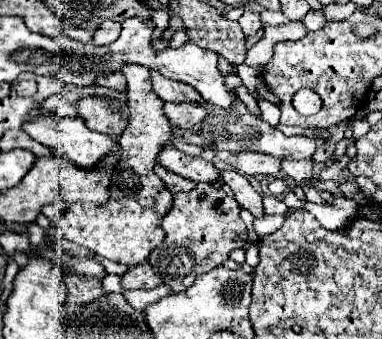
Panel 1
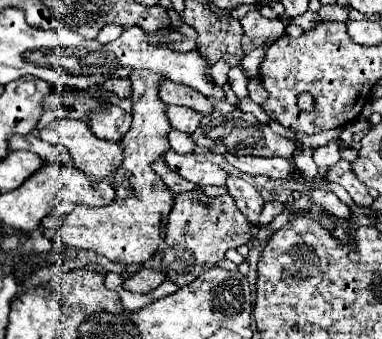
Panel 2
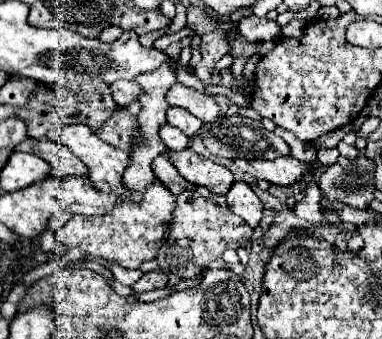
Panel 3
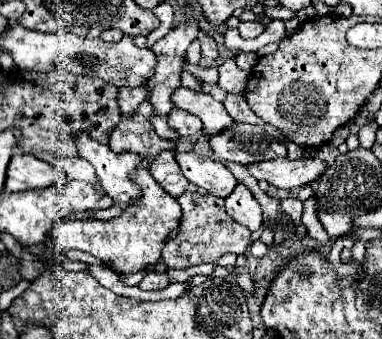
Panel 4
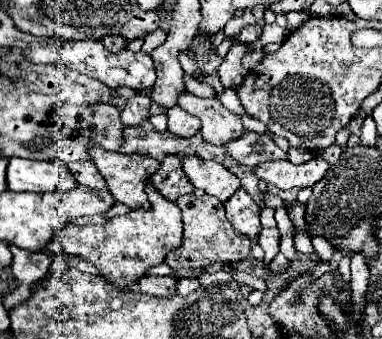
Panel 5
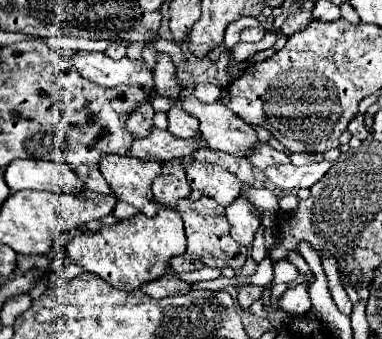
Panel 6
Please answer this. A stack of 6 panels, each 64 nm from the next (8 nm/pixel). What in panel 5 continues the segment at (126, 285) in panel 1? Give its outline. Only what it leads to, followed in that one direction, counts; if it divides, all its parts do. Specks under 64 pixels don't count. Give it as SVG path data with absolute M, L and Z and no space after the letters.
M144 276L138 282L140 292L150 296L174 296L176 290L176 278L172 276Z

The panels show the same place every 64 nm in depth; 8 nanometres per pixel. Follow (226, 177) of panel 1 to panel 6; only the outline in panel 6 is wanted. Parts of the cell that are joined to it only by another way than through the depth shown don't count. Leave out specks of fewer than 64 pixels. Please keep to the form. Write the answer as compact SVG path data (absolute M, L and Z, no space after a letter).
M238 196L232 202L232 206L226 208L226 218L232 226L232 230L230 230L232 238L248 248L254 240L256 230L260 228L260 218L256 214L254 204L250 204L246 196Z

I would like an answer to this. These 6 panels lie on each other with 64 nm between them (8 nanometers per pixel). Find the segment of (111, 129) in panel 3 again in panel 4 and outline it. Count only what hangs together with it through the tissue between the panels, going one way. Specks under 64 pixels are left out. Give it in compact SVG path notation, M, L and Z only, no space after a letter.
M132 114L122 116L120 124L112 128L108 136L108 146L114 152L134 152L144 158L154 158L162 150L172 150L174 144L156 136L148 118Z

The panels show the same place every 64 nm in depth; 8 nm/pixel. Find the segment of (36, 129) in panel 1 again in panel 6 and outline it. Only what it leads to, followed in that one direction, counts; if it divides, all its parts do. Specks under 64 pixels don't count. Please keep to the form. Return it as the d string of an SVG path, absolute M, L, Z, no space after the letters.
M104 156L104 160L100 160L100 172L104 174L116 198L128 202L146 216L156 214L150 186L160 170L160 162L140 160L132 156Z

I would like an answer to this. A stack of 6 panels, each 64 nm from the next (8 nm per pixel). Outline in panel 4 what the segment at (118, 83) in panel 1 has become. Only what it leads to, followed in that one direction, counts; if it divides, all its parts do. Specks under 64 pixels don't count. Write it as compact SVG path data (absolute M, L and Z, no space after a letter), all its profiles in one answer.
M118 88L120 92L120 108L124 114L132 114L140 102L148 98L144 88Z

